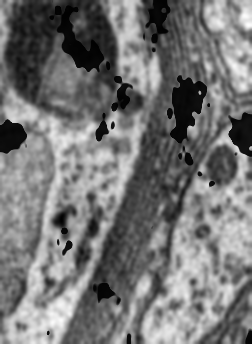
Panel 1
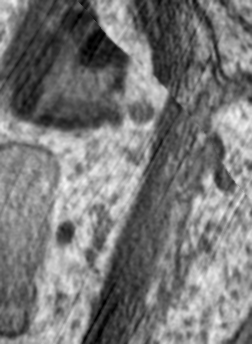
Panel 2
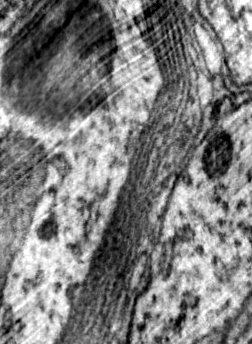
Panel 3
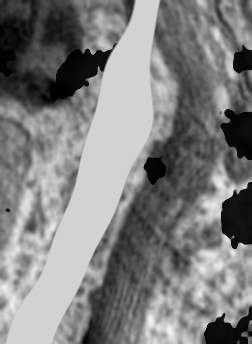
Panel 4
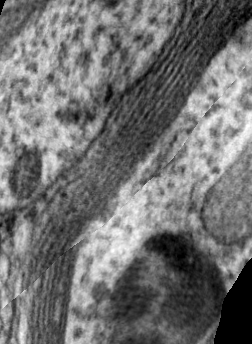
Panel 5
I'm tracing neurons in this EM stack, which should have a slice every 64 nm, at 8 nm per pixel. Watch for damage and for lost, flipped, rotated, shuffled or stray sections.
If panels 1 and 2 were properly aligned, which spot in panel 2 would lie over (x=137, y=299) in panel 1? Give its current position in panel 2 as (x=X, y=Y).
(x=148, y=316)

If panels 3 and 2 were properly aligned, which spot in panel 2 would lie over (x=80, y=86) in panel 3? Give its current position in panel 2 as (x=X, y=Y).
(x=88, y=97)

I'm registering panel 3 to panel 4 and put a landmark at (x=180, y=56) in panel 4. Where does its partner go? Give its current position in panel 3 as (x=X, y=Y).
(x=166, y=60)

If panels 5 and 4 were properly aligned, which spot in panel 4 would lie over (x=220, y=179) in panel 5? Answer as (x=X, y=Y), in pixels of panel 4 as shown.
(x=22, y=177)

